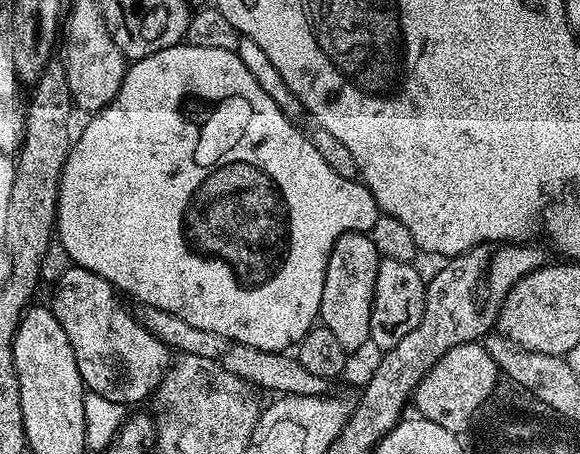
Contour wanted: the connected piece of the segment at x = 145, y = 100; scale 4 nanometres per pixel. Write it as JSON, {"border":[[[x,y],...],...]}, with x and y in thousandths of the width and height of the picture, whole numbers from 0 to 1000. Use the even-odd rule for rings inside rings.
{"border":[[[371,95],[360,104],[322,97],[293,99],[241,134],[226,134],[197,218],[162,251],[138,293],[134,286],[112,350],[102,405],[98,531],[116,555],[117,577],[124,586],[174,606],[174,615],[198,630],[207,648],[221,656],[234,654],[234,665],[278,676],[278,685],[291,685],[319,703],[319,711],[333,711],[333,720],[374,729],[374,738],[395,738],[395,747],[409,747],[409,756],[422,756],[450,773],[495,773],[500,760],[502,767],[514,762],[522,740],[545,714],[553,676],[553,641],[560,632],[560,588],[567,579],[574,535],[581,535],[591,513],[638,515],[640,496],[650,491],[657,463],[624,399],[581,385],[581,377],[560,359],[547,324],[540,324],[534,300],[528,291],[522,295],[509,278],[514,273],[493,258],[484,236],[478,236],[478,227],[471,227],[471,218],[450,200],[443,174],[436,174],[410,115],[376,108]],[[321,214],[345,214],[371,238],[364,249],[364,275],[341,275],[319,251],[309,249],[309,222]]]}

